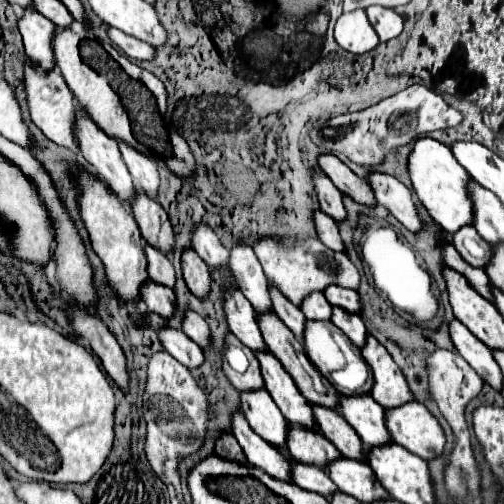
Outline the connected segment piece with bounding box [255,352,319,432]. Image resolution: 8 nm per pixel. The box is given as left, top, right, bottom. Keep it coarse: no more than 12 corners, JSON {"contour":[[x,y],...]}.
{"contour":[[255,352],[265,388],[291,424],[319,432],[311,404],[269,352]]}

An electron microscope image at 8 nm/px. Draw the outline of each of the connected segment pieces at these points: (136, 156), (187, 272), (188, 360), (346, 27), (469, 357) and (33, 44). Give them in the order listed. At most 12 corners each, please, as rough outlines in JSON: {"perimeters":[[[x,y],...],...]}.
{"perimeters":[[[119,142],[139,192],[157,198],[157,160]],[[193,250],[183,254],[189,290],[205,300],[211,290],[209,266]],[[159,328],[165,350],[185,368],[205,362],[203,350],[181,330]],[[365,10],[339,16],[335,40],[351,54],[371,52],[379,36]],[[459,320],[449,324],[457,352],[495,390],[501,368],[493,350]],[[25,10],[19,30],[27,58],[53,70],[55,24]]]}

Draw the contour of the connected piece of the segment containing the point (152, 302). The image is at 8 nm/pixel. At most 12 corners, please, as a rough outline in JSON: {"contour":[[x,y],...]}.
{"contour":[[149,280],[141,286],[147,308],[165,320],[179,312],[171,288]]}

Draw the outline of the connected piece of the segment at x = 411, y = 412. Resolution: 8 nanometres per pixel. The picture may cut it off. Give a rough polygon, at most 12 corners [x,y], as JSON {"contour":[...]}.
{"contour":[[419,402],[387,410],[395,444],[443,456],[445,432]]}

